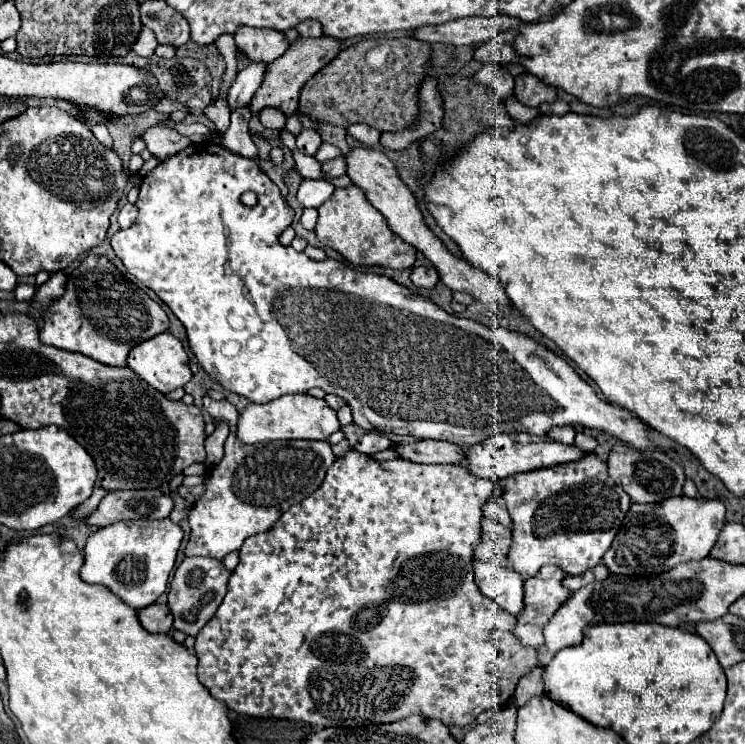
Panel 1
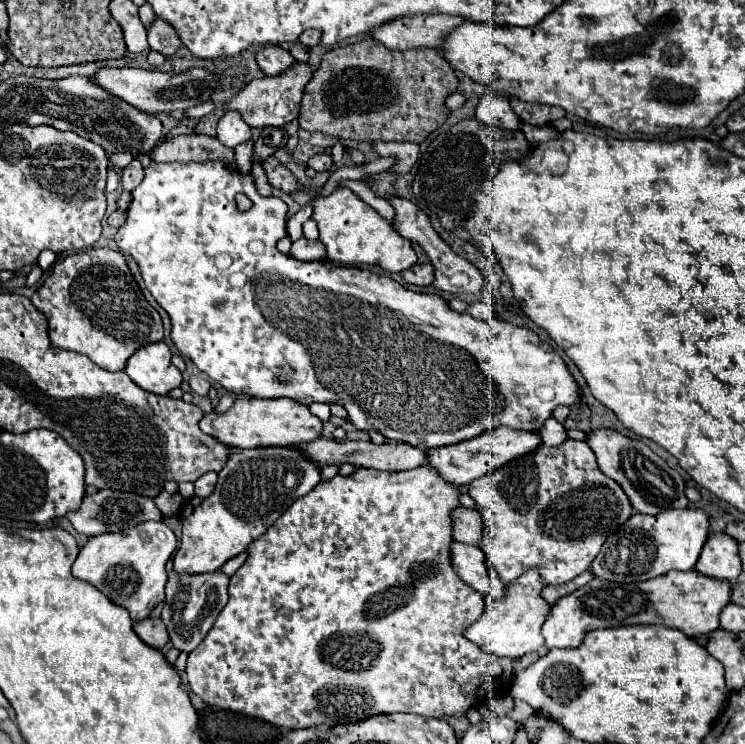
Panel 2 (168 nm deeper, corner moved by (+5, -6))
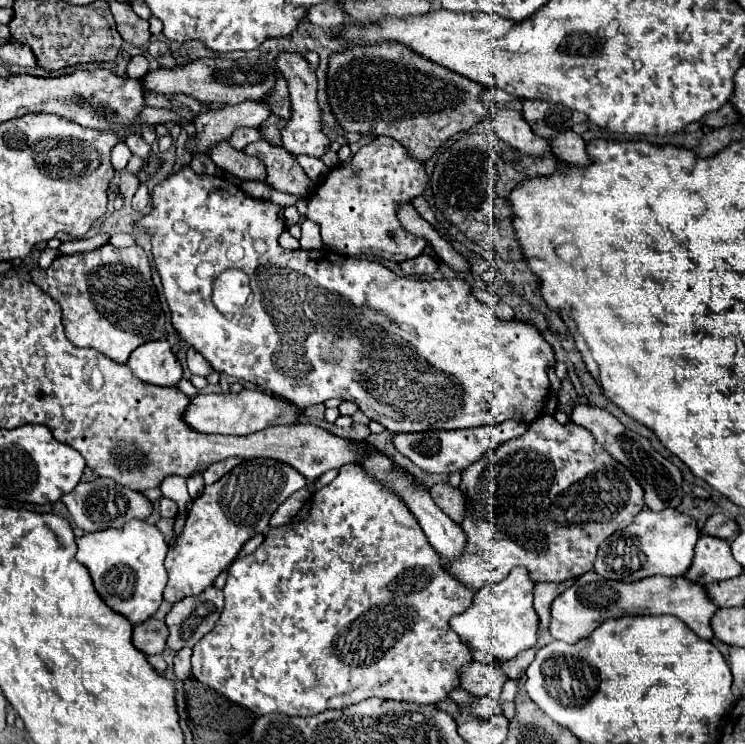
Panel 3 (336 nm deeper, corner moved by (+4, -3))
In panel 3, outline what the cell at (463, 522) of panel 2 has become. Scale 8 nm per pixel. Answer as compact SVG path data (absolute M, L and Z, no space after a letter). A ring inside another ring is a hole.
M440 482L440 484L434 484L430 488L430 494L434 498L434 502L438 504L438 508L442 512L446 512L454 522L460 522L462 516L464 516L464 494L450 486L448 482Z

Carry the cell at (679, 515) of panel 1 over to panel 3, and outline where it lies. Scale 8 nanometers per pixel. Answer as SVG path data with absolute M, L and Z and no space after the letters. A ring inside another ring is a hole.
M644 508L628 528L616 530L608 540L602 542L594 562L594 572L602 578L618 582L636 582L656 574L670 578L684 576L692 564L698 534L696 522L678 510L666 508L662 512L652 512Z

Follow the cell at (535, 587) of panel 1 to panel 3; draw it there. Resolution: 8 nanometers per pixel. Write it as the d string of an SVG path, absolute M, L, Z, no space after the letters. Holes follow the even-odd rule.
M514 568L510 572L508 578L504 578L502 582L494 584L494 586L486 586L482 590L478 590L474 594L474 600L470 604L470 608L462 614L456 614L452 616L452 622L450 622L450 628L460 636L460 640L470 648L472 652L472 658L475 661L485 664L502 664L510 658L514 658L518 652L526 650L526 648L534 648L536 642L538 642L538 616L532 608L532 580L528 578L528 570L524 568Z

